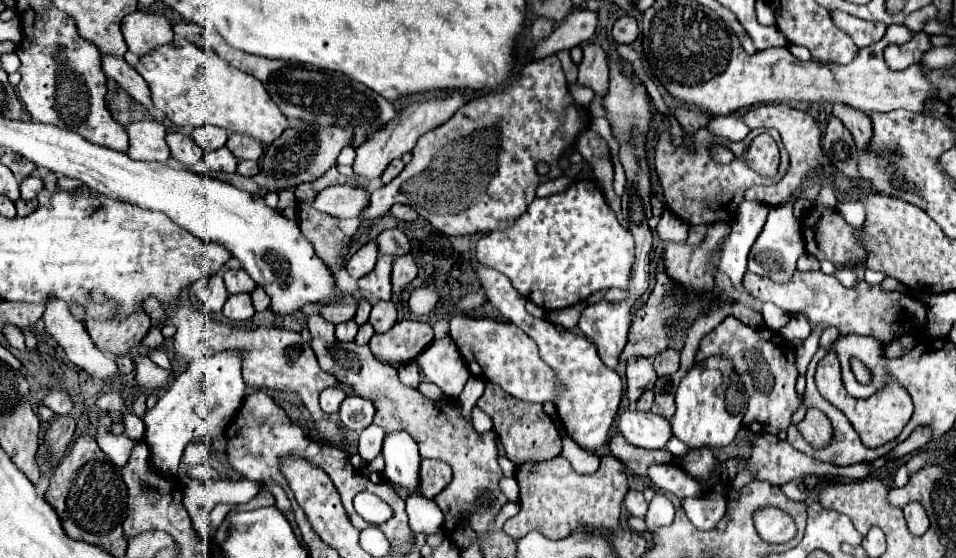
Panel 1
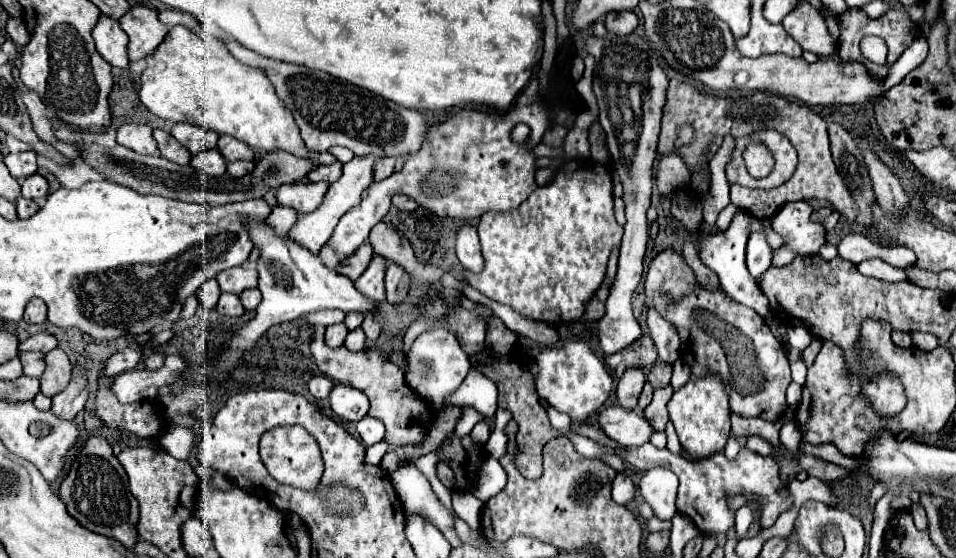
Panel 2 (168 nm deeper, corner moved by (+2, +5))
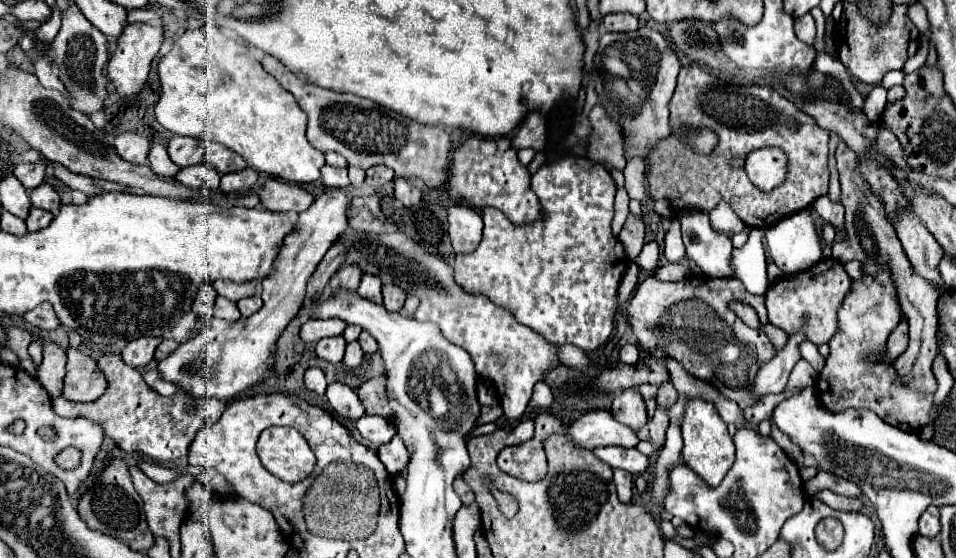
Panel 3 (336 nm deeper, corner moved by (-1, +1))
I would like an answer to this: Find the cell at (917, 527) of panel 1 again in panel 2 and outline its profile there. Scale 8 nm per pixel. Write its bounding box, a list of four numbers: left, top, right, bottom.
[910,505,928,531]

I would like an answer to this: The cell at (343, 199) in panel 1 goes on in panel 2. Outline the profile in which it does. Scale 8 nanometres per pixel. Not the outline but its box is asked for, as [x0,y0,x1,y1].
[276,181,328,213]

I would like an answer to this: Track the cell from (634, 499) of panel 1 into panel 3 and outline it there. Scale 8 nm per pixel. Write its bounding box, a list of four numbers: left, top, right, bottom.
[613,469,633,503]

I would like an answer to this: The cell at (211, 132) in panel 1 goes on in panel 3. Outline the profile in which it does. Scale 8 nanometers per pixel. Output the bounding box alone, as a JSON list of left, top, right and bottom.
[167,135,205,167]

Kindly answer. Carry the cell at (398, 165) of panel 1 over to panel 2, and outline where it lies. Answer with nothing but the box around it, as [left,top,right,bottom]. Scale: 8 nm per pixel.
[374,157,394,181]

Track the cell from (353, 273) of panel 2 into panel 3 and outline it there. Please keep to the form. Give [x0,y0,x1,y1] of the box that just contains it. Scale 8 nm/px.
[329,265,363,291]

